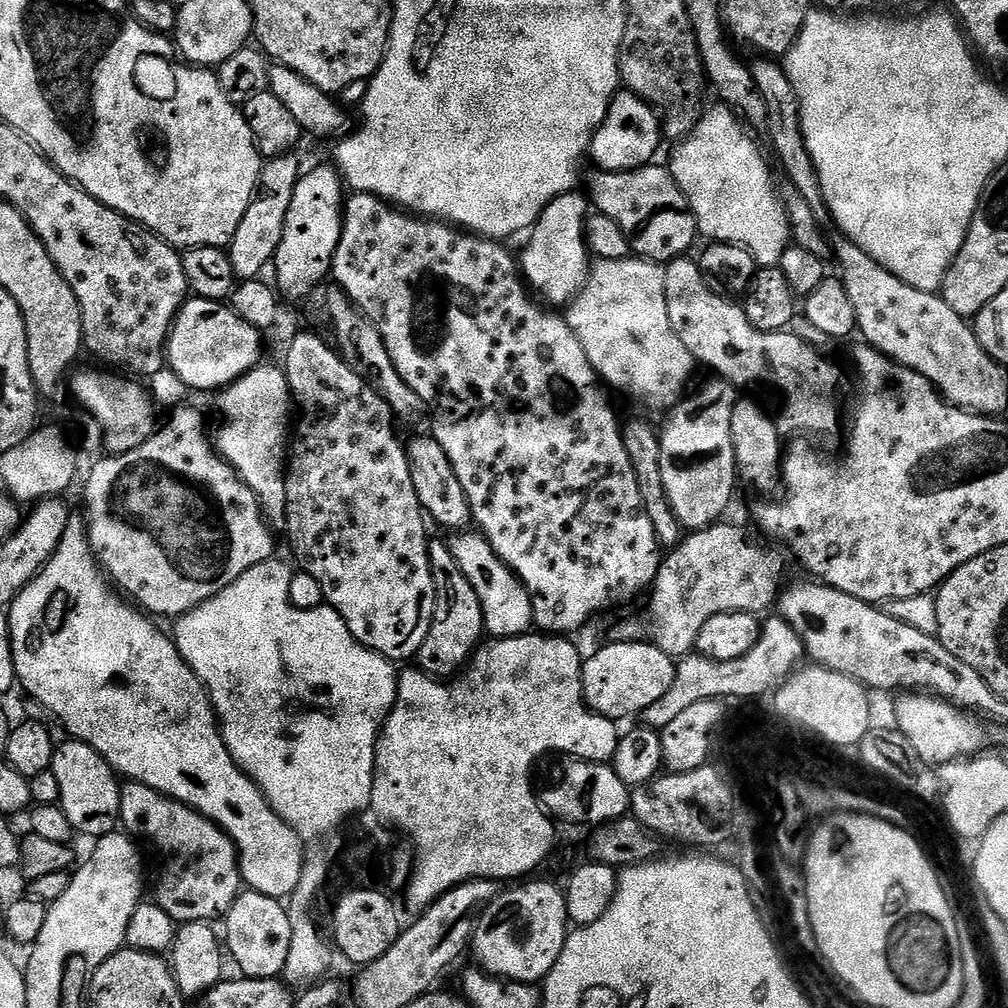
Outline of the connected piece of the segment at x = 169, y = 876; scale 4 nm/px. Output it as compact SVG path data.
M128 782L120 790L120 824L125 833L141 841L149 840L156 847L160 855L160 877L156 880L154 903L166 910L172 920L189 924L198 920L216 922L227 916L230 906L234 906L242 891L240 857L236 854L232 839L214 821L178 802L173 796L162 794L145 784Z

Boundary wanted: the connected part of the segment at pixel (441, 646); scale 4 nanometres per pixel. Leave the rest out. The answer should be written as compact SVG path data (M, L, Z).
M433 539L428 557L436 587L436 605L430 634L426 634L426 642L422 642L418 653L418 664L430 676L448 678L459 673L467 665L472 653L485 639L482 602L478 594L474 594L474 586L470 586L470 578L462 574L451 547L445 541L443 544L442 541Z

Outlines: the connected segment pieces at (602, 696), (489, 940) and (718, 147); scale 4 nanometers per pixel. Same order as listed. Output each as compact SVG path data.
M615 642L605 643L605 648L600 648L592 657L585 659L582 664L582 675L584 678L584 700L589 708L594 712L599 712L601 716L607 716L609 720L617 722L623 721L623 716L639 717L666 690L670 690L670 682L674 682L677 661L657 648L651 642L633 642L630 644L618 644Z
M536 880L533 884L522 883L526 882L517 883L517 888L512 888L509 892L508 889L501 891L500 895L494 897L488 907L480 913L472 930L470 952L476 955L475 963L489 976L535 985L543 981L554 966L554 962L558 962L562 954L562 946L568 938L570 921L564 893L559 887L556 889L554 885L547 884L544 880Z
M715 107L709 112L707 109L689 136L673 147L676 149L672 152L671 174L696 215L696 226L701 237L709 236L709 241L722 244L737 244L756 259L759 267L777 267L782 254L792 244L792 231L788 225L788 216L784 213L784 205L780 202L777 185L772 185L772 172L740 117L730 108Z

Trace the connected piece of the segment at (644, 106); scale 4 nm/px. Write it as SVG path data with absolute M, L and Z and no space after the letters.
M620 90L615 93L608 107L602 126L594 134L590 149L590 160L601 172L629 172L647 168L657 159L656 151L662 141L660 117L651 104L639 100L634 93Z

